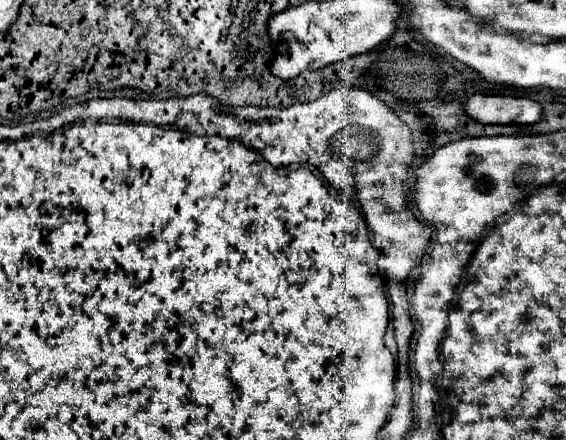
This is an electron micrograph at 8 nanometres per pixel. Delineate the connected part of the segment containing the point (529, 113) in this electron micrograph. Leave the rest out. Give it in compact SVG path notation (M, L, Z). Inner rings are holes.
M471 95L465 103L465 111L471 119L483 125L529 125L539 121L541 105L527 97L507 95Z

